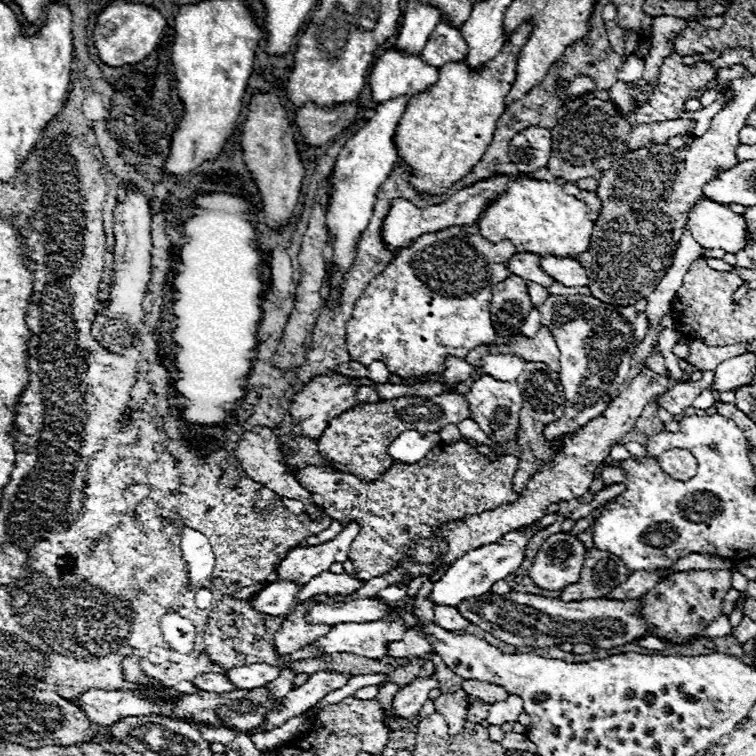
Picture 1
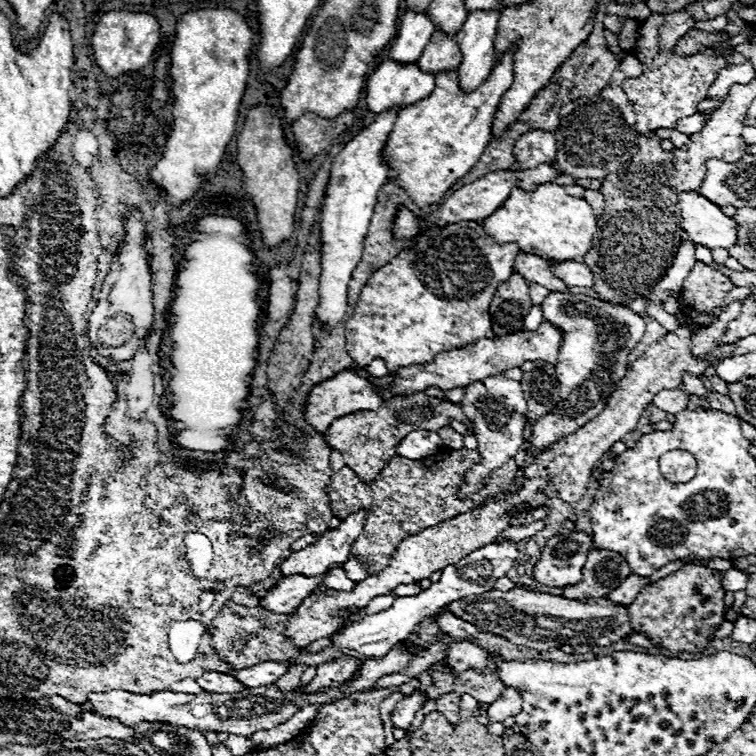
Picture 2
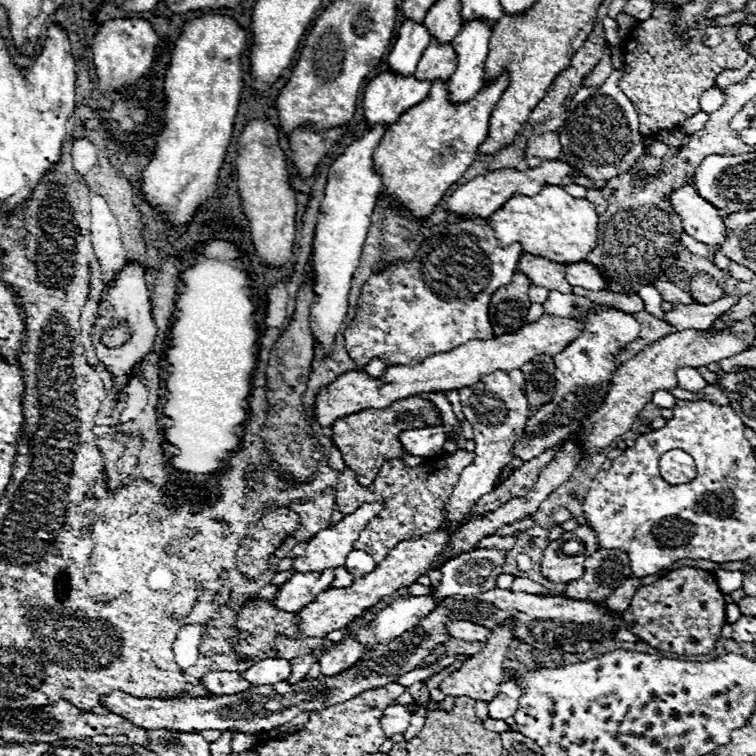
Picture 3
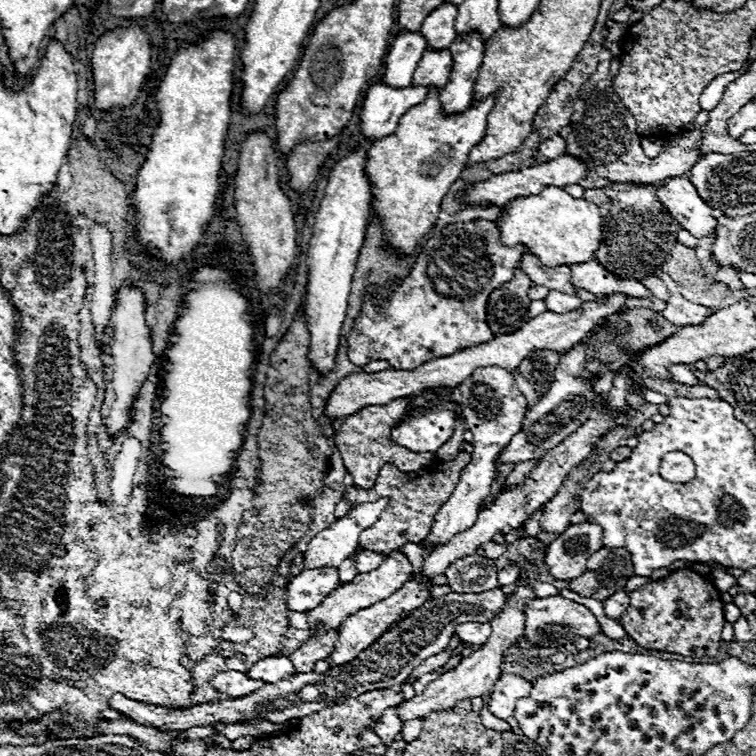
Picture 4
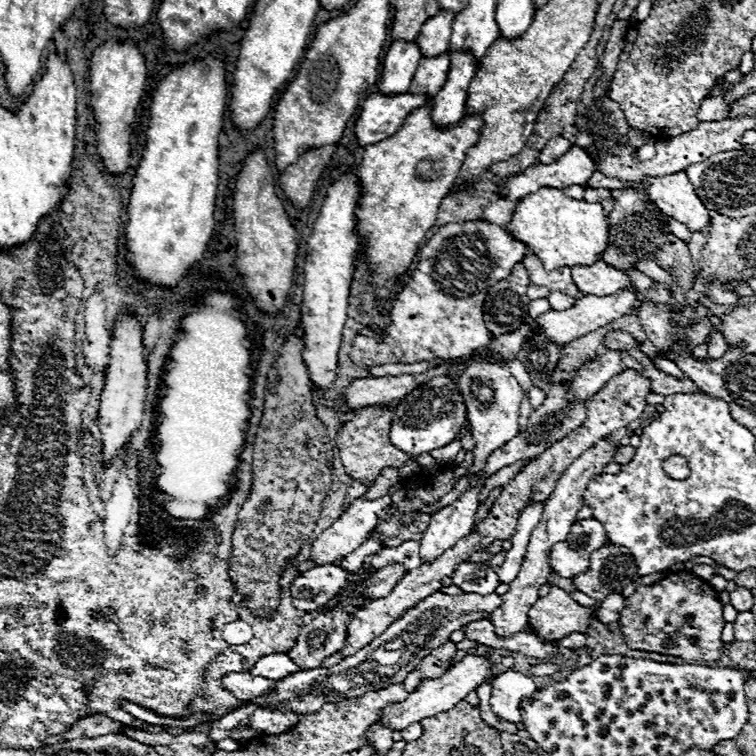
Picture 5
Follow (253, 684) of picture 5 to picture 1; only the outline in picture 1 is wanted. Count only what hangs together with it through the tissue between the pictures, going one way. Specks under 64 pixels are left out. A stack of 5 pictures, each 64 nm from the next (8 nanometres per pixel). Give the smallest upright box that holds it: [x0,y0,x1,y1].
[192,672,234,692]

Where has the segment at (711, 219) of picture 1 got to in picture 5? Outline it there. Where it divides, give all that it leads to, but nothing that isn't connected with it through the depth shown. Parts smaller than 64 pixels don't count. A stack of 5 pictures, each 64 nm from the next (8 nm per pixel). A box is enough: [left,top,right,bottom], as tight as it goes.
[644,172,710,230]

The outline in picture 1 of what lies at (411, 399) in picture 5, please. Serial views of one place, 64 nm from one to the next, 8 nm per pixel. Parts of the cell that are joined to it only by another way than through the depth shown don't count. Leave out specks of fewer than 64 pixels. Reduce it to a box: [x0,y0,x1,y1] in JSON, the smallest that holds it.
[388,432,440,464]

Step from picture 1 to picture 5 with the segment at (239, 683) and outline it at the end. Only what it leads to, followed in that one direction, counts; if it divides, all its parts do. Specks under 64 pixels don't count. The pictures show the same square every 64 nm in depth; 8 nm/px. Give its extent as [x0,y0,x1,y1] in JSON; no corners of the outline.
[252,652,302,680]

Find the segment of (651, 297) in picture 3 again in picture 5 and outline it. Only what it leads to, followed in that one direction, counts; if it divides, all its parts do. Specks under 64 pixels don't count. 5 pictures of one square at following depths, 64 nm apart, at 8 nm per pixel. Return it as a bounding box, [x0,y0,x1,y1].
[572,260,632,296]

